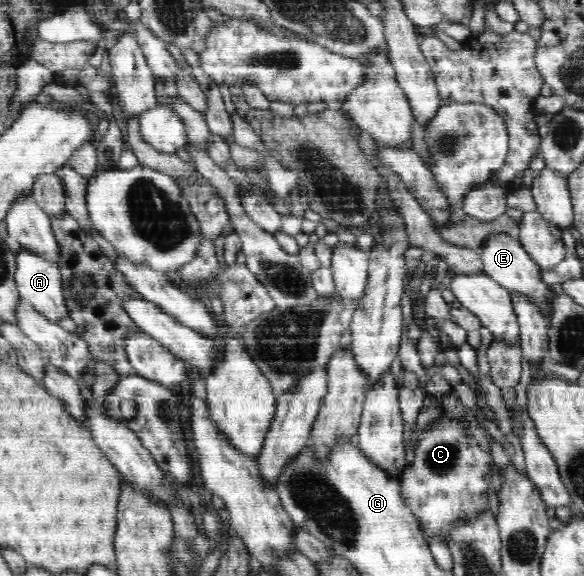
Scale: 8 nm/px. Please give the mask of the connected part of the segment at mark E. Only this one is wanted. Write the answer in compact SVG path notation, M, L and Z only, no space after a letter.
M492 233L480 251L480 257L483 264L483 273L494 279L499 285L512 293L522 293L526 295L532 302L536 302L542 312L546 315L550 312L550 293L552 289L542 280L542 270L538 264L530 258L530 255L524 250L519 243L518 238L511 237L506 233Z

